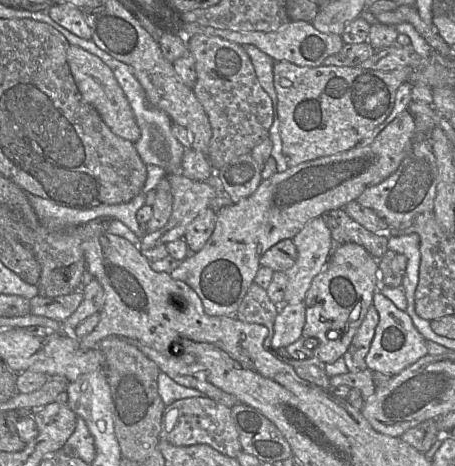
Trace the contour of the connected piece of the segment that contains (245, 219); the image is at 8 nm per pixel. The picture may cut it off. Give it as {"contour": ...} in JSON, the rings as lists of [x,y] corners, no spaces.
{"contour":[[[411,101],[370,144],[359,144],[344,152],[306,161],[294,167],[288,167],[283,172],[274,173],[270,178],[262,180],[250,196],[216,211],[215,227],[204,247],[198,252],[190,253],[170,273],[170,276],[175,280],[183,281],[197,293],[206,314],[233,316],[261,267],[260,257],[270,247],[281,240],[293,239],[312,219],[343,208],[349,202],[356,201],[367,188],[387,179],[396,171],[415,142],[422,140],[430,142],[431,132],[436,126],[438,126],[438,113],[433,104]]]}

